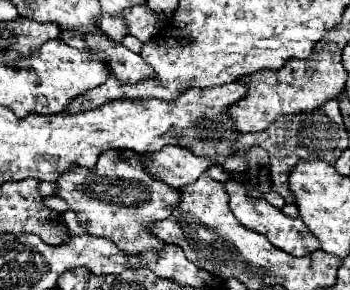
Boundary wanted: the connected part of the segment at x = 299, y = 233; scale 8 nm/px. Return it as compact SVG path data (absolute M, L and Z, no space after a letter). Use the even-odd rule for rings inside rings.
M230 180L224 184L226 192L230 194L230 208L234 212L234 216L240 220L242 226L258 232L258 234L264 234L272 246L292 254L292 256L308 256L316 250L320 250L320 242L316 242L316 236L304 226L304 222L300 222L300 216L298 218L288 218L282 214L282 210L274 208L270 202L266 202L264 198L262 200L252 200L244 186L238 184L236 180Z

